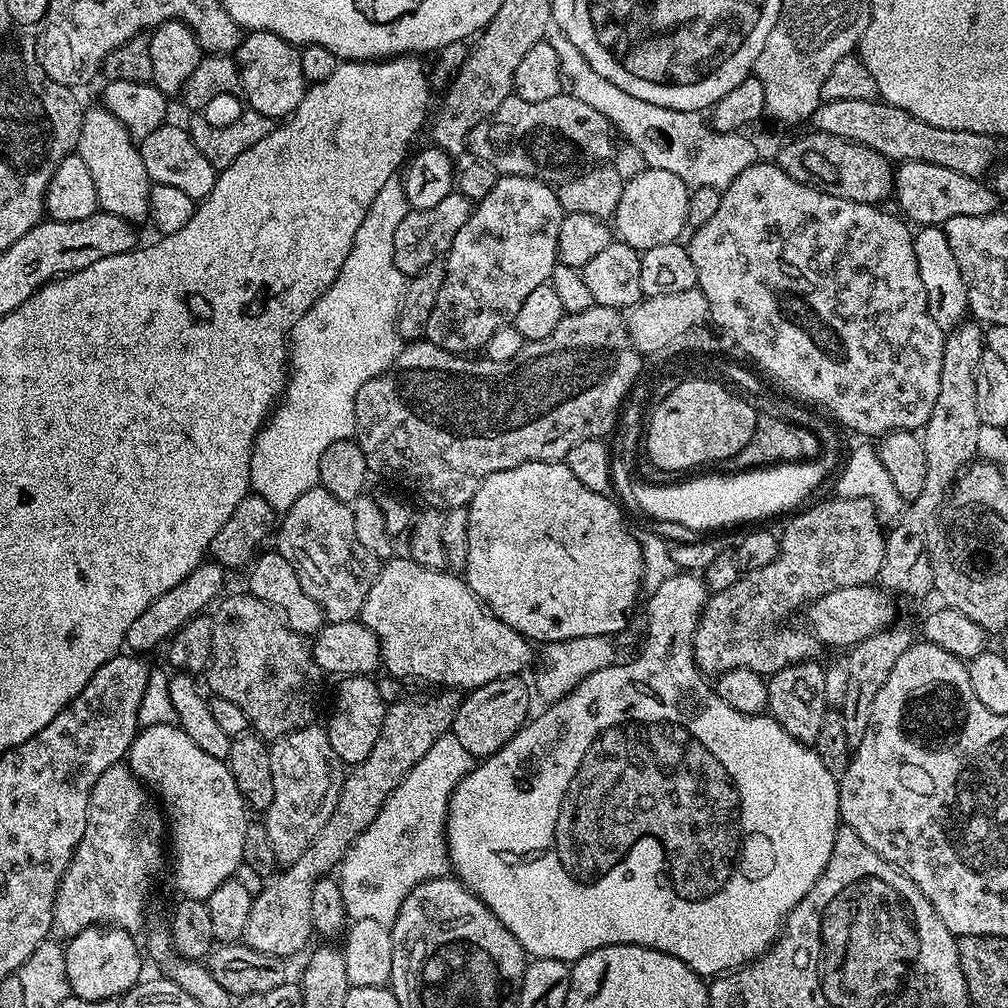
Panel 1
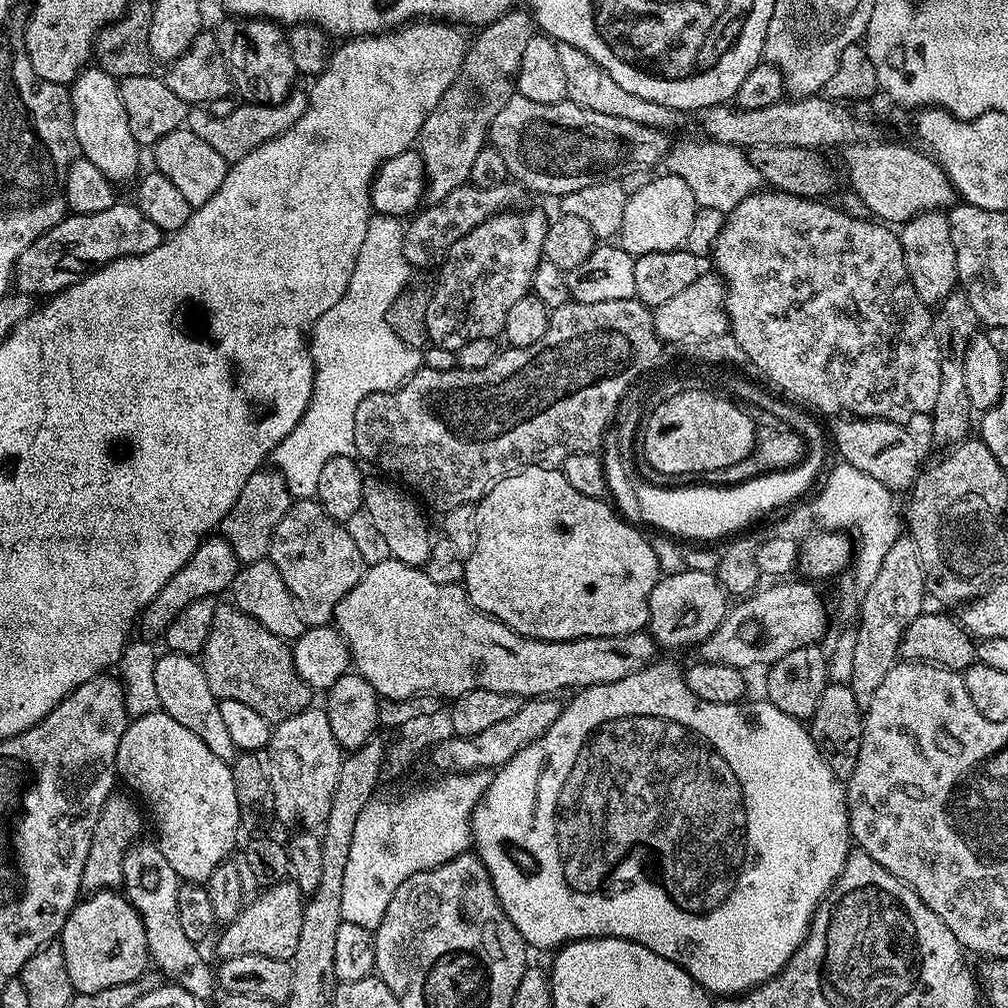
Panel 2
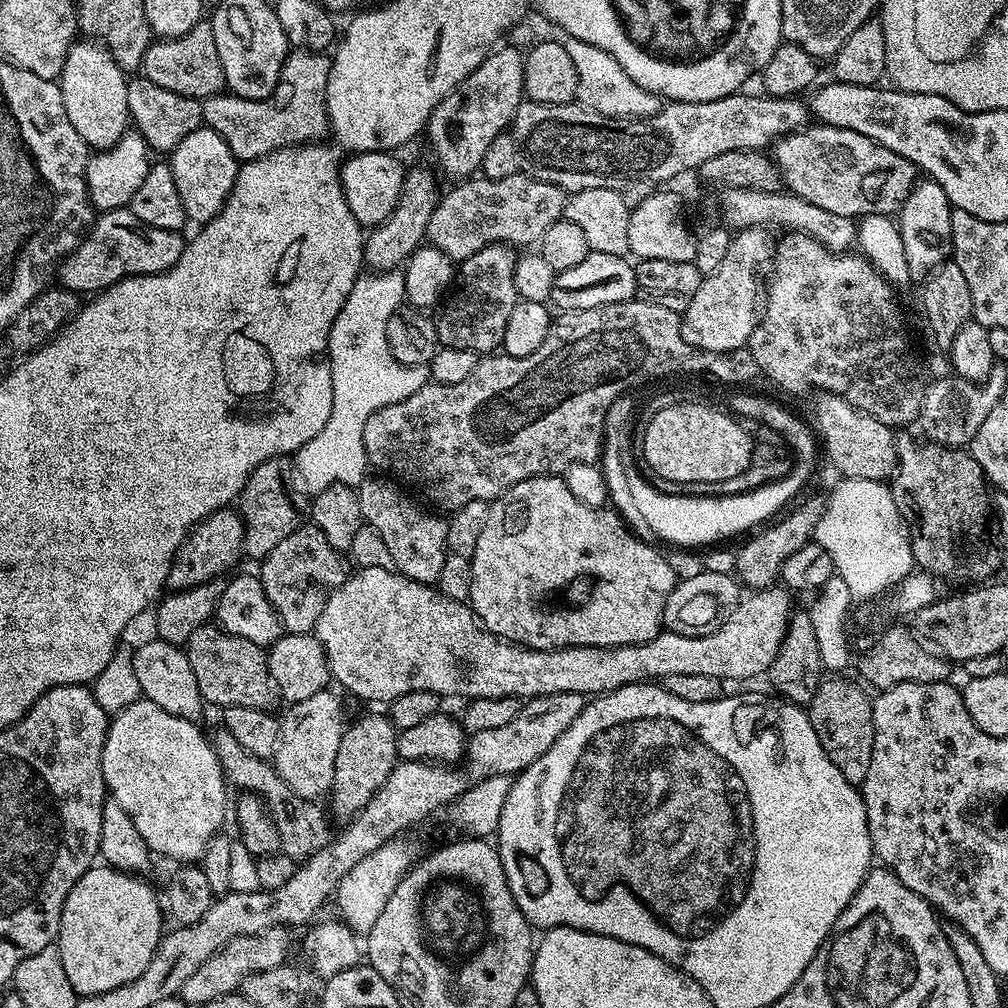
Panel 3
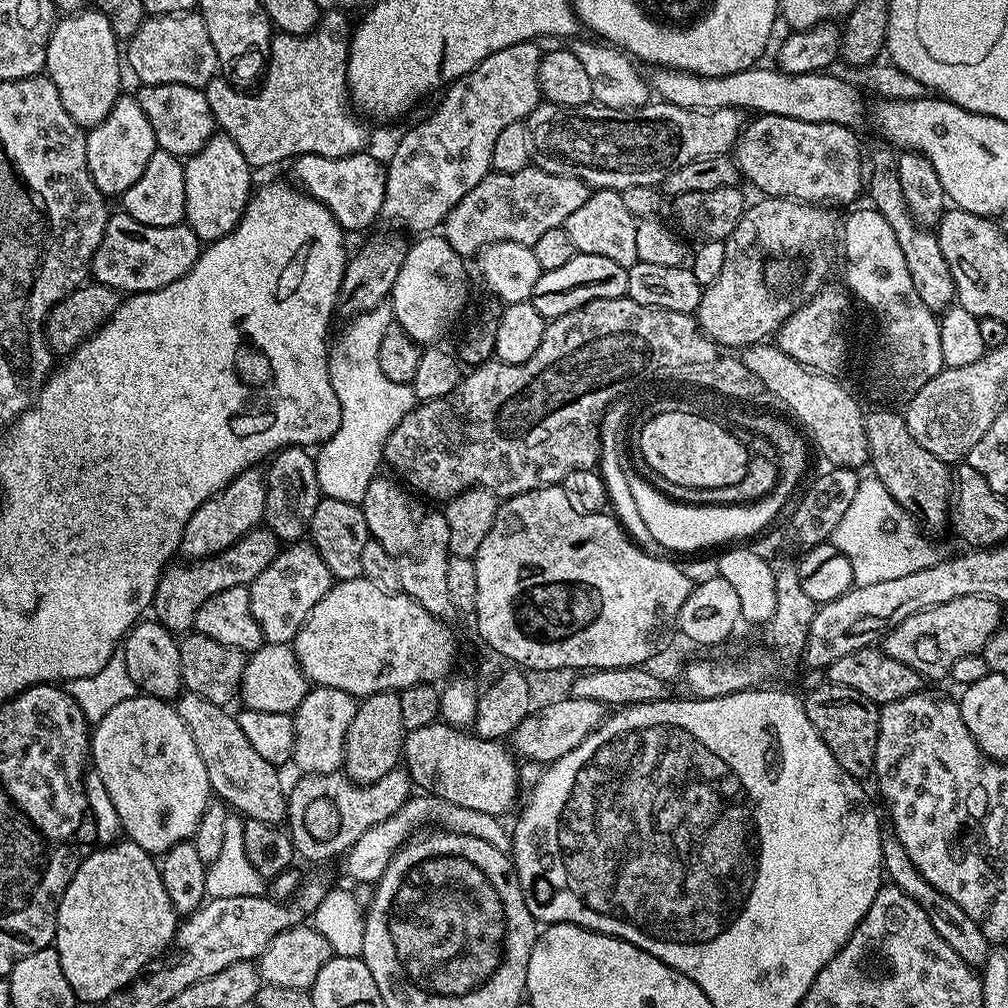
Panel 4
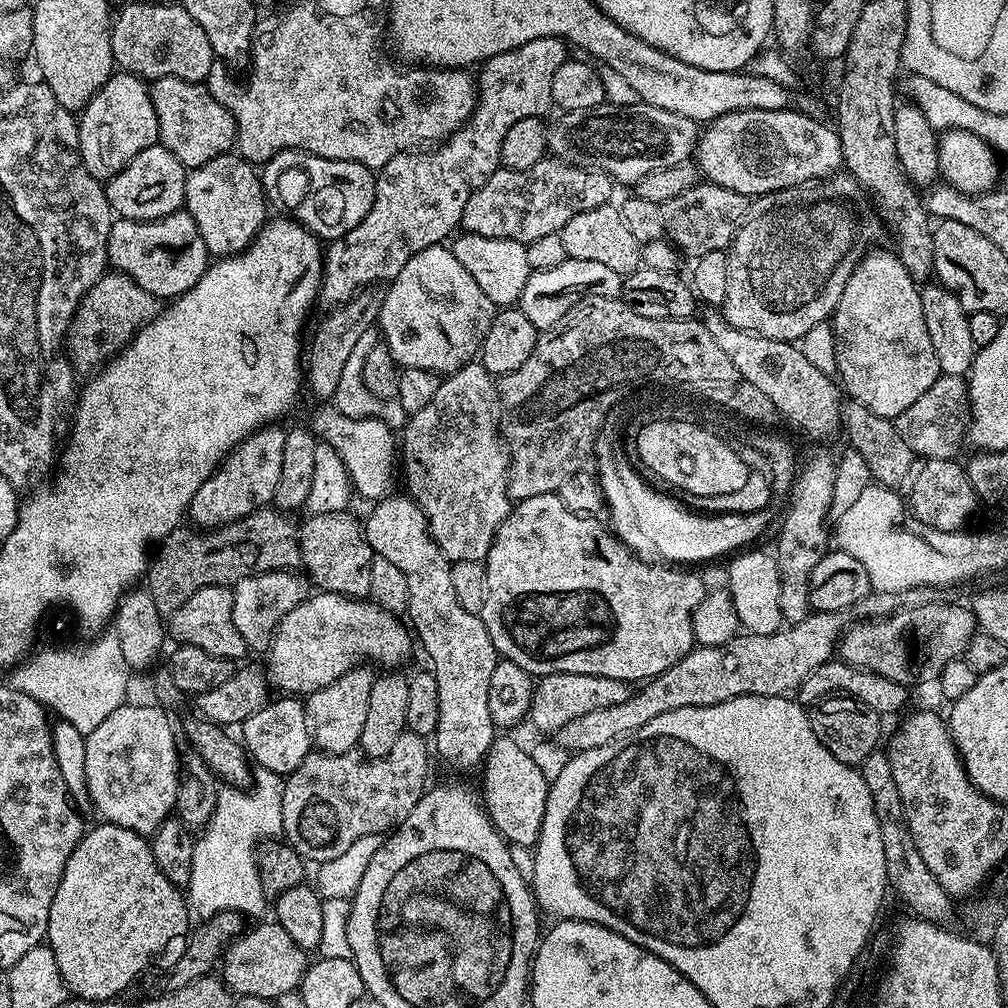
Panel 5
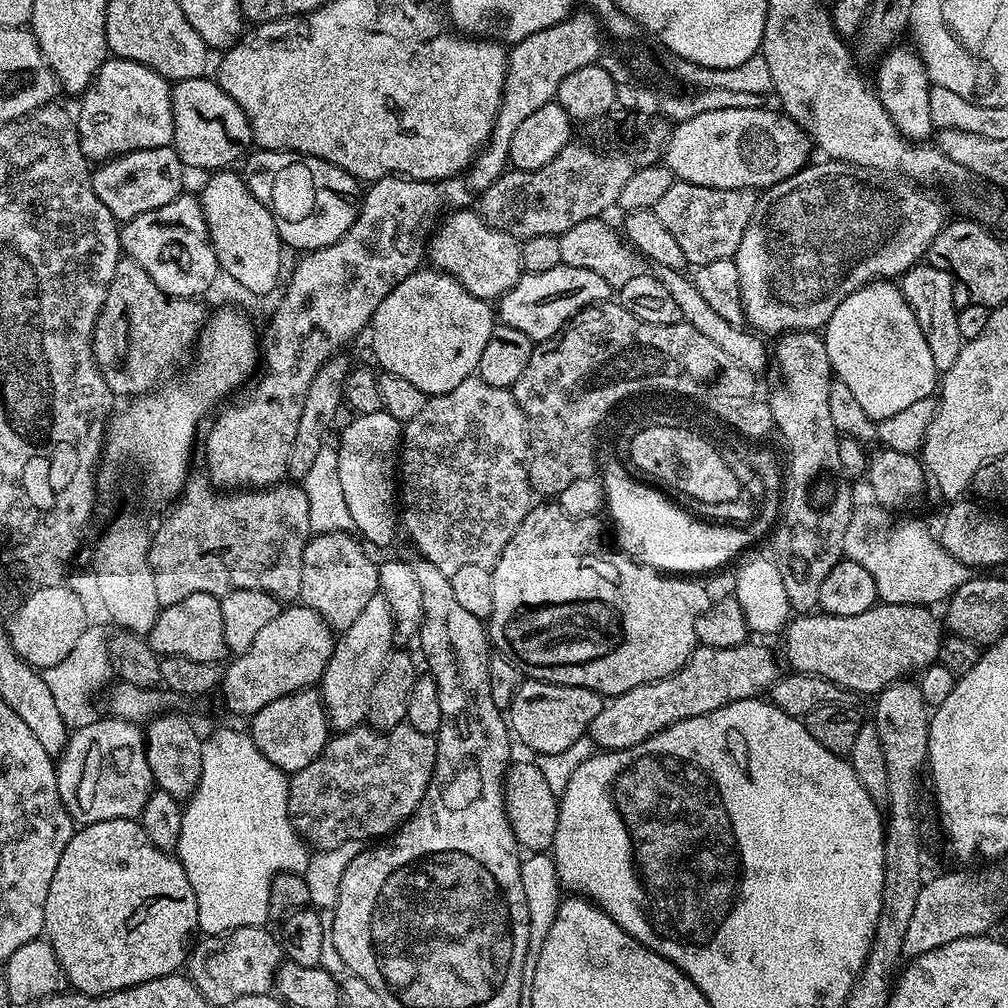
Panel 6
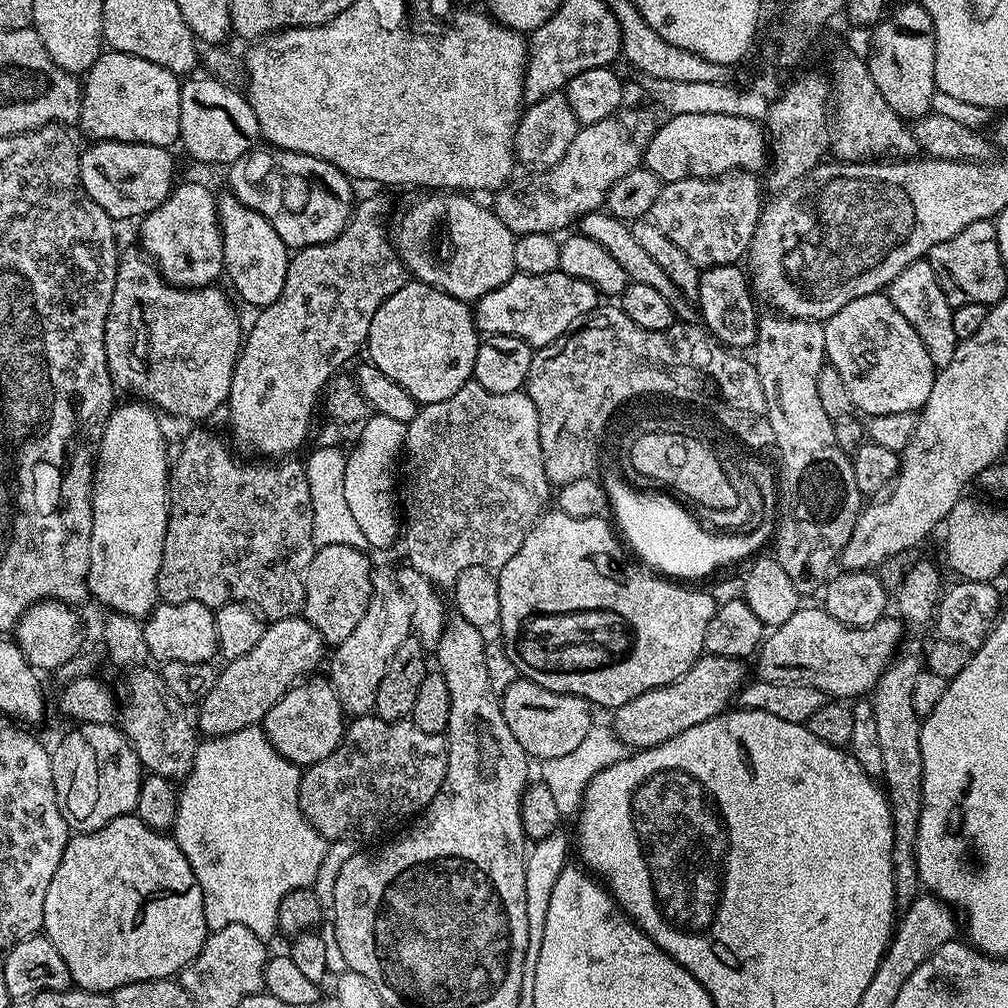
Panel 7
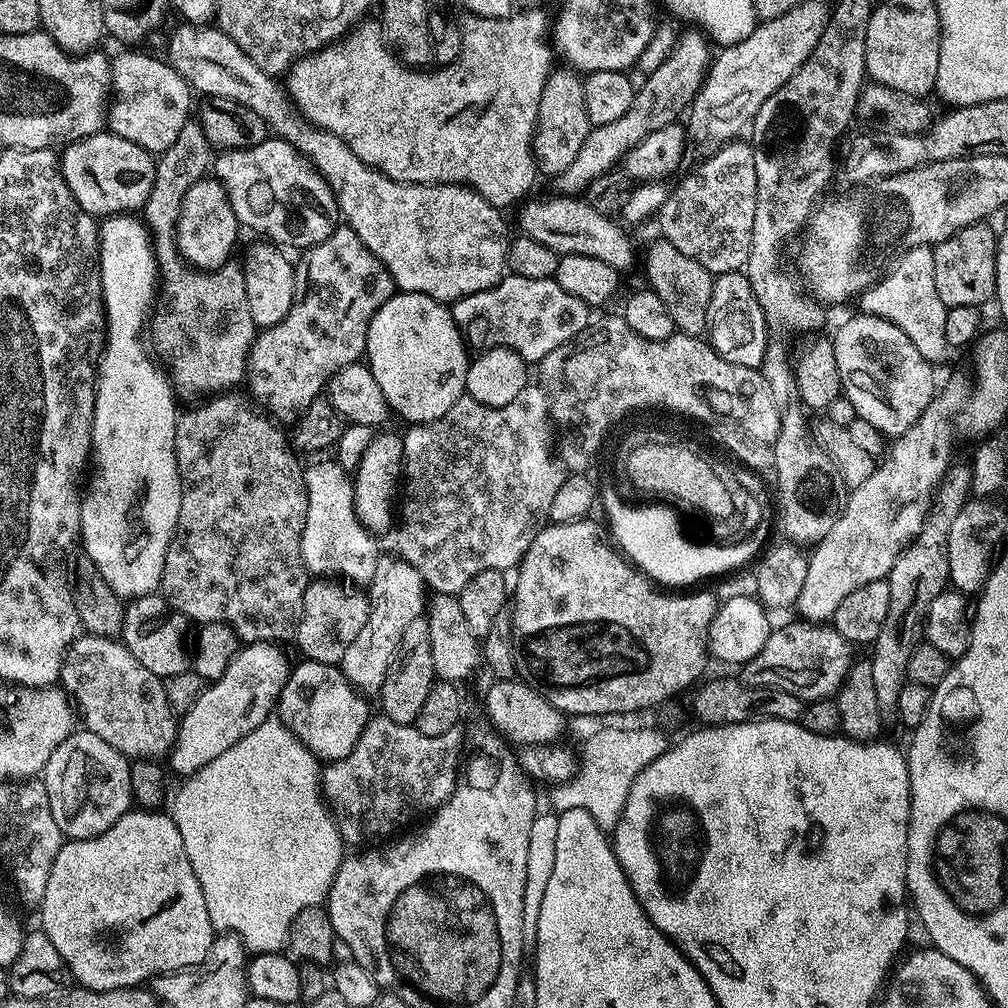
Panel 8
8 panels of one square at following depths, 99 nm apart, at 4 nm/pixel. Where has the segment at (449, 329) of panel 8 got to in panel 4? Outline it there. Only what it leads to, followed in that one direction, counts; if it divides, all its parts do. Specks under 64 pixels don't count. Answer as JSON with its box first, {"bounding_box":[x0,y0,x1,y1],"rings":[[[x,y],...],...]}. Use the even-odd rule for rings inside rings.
{"bounding_box":[390,234,468,345],"rings":[[[424,234],[409,243],[402,270],[398,270],[398,278],[394,281],[390,303],[395,323],[400,324],[416,344],[435,345],[439,341],[436,339],[463,310],[468,300],[468,272],[464,264],[465,257],[457,254],[443,235]]]}

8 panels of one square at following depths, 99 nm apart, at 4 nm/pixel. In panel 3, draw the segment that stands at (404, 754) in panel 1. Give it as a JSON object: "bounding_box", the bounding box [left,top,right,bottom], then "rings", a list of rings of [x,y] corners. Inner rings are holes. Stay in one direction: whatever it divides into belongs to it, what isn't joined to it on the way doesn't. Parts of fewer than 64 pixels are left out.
{"bounding_box":[178,927,288,1006],"rings":[[[287,927],[271,928],[260,933],[259,936],[239,936],[230,942],[222,950],[218,950],[186,982],[180,987],[178,996],[185,1005],[203,1006],[206,1002],[217,1000],[220,996],[231,996],[239,989],[245,976],[261,972],[262,970],[274,970],[285,963],[288,956],[288,932]]]}

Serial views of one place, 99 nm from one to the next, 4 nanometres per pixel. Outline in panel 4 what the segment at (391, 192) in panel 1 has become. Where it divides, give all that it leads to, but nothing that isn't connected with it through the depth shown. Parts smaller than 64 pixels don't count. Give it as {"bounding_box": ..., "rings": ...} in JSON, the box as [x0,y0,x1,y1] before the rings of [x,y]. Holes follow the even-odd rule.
{"bounding_box":[314,303,418,505],"rings":[[[391,303],[374,306],[374,310],[366,310],[345,323],[348,325],[341,330],[328,353],[328,373],[342,406],[342,422],[335,434],[319,445],[314,459],[321,493],[338,498],[338,502],[363,505],[366,486],[377,479],[379,472],[376,471],[382,468],[386,438],[418,403],[412,385],[390,382],[378,362],[382,334],[386,334],[386,326],[393,322]]]}

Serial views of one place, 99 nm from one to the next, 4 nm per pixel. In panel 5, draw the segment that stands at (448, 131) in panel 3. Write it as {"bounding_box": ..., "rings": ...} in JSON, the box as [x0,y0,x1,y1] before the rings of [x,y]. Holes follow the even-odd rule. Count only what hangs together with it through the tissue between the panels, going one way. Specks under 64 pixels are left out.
{"bounding_box":[319,36,569,306],"rings":[[[551,36],[534,38],[534,42],[526,42],[526,46],[494,54],[494,58],[479,65],[476,109],[472,111],[469,120],[439,146],[431,150],[400,152],[375,173],[376,193],[366,218],[362,218],[362,222],[358,222],[354,230],[350,230],[345,236],[339,236],[327,245],[319,303],[328,304],[327,306],[344,304],[350,297],[358,295],[363,288],[371,288],[381,282],[391,282],[398,270],[402,270],[402,266],[406,266],[406,262],[410,262],[410,258],[418,254],[418,250],[444,244],[460,228],[462,210],[466,210],[470,194],[474,194],[478,186],[488,181],[490,174],[502,167],[502,138],[506,138],[510,126],[514,126],[514,122],[522,122],[522,118],[547,117],[548,108],[553,107],[550,86],[554,82],[554,74],[558,71],[558,66],[562,66],[569,56],[569,45]]]}

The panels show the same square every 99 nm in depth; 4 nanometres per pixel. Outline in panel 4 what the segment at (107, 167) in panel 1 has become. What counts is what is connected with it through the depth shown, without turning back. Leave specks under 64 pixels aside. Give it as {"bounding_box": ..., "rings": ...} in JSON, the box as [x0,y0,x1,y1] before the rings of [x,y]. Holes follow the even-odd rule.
{"bounding_box":[44,10,122,130],"rings":[[[97,10],[73,12],[57,19],[46,46],[44,67],[48,79],[54,82],[54,86],[58,90],[58,98],[62,98],[62,106],[66,106],[66,114],[70,114],[70,118],[74,118],[74,122],[85,130],[102,122],[106,118],[106,114],[110,114],[110,110],[115,106],[116,99],[122,94],[122,88],[120,88],[122,48],[110,22]]]}

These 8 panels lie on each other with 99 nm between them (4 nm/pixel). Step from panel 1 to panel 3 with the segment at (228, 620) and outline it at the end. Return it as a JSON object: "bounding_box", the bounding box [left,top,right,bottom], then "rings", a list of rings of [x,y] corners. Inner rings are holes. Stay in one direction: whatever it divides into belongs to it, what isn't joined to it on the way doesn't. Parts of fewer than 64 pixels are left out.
{"bounding_box":[186,622,278,710],"rings":[[[209,622],[190,634],[186,651],[190,670],[194,670],[194,678],[198,678],[198,690],[205,705],[220,704],[221,709],[250,706],[268,710],[273,707],[272,703],[277,703],[278,693],[268,675],[268,657],[261,645]]]}

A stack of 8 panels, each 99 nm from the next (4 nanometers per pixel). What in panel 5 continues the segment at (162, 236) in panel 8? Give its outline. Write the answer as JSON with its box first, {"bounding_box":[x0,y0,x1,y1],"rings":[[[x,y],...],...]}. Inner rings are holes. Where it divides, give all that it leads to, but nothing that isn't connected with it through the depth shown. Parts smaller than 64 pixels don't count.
{"bounding_box":[66,271,157,374],"rings":[[[105,271],[80,299],[78,310],[68,327],[66,351],[73,369],[80,374],[88,371],[91,373],[107,364],[112,357],[127,348],[140,328],[149,324],[153,316],[157,315],[156,304],[157,297],[142,290],[142,286],[138,286],[138,282],[134,282],[134,278],[125,272]]]}

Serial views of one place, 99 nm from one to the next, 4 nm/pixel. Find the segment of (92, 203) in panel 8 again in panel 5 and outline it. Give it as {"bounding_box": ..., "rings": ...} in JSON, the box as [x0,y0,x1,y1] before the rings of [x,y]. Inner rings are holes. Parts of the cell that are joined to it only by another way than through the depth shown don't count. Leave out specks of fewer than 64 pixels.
{"bounding_box":[104,142,188,220],"rings":[[[157,142],[142,150],[138,158],[134,158],[121,172],[114,174],[104,184],[104,193],[110,202],[113,213],[121,220],[161,220],[170,214],[181,211],[184,208],[184,191],[188,181],[186,169],[170,150],[166,150],[163,144]]]}

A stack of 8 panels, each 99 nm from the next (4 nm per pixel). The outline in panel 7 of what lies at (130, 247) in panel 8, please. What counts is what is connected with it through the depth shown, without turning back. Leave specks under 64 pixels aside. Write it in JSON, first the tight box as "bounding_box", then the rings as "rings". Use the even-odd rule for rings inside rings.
{"bounding_box":[88,402,170,618],"rings":[[[144,402],[132,403],[136,404],[121,403],[113,407],[94,461],[88,590],[93,597],[97,596],[105,604],[105,609],[144,618],[158,603],[156,583],[158,570],[162,566],[162,546],[166,538],[170,503],[170,452],[168,456],[157,409]]]}

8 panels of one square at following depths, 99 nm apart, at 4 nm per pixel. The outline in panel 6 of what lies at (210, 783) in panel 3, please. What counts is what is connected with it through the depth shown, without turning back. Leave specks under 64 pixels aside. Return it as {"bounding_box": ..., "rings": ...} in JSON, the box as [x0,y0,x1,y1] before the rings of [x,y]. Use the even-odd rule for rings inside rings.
{"bounding_box":[58,718,154,825],"rings":[[[101,718],[90,726],[75,729],[68,737],[66,750],[58,757],[58,775],[64,805],[71,812],[73,821],[81,825],[103,820],[131,820],[139,817],[154,791],[152,771],[148,765],[145,733],[137,725],[115,718]]]}

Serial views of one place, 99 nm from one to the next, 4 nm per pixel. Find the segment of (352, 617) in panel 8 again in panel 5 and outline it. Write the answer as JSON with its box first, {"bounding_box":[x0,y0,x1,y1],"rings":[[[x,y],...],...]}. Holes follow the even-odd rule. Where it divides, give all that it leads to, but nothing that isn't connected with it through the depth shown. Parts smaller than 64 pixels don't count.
{"bounding_box":[299,510,374,598],"rings":[[[345,510],[309,515],[309,520],[299,525],[300,563],[307,579],[319,591],[349,598],[364,598],[370,593],[370,566],[374,553],[364,540],[361,521],[356,521],[350,513]]]}

